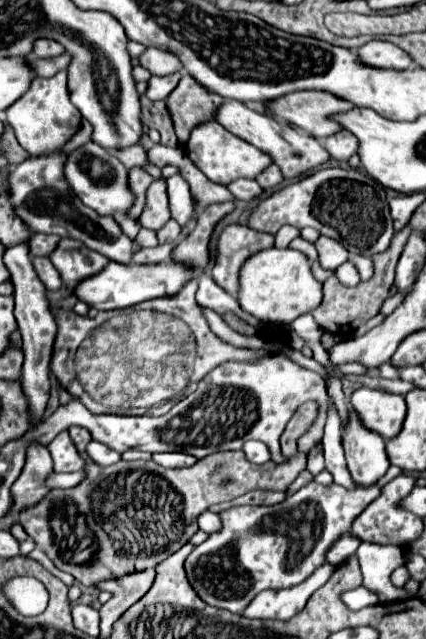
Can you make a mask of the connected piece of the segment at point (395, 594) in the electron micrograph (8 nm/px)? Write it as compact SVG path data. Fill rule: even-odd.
M361 543L355 555L363 573L363 587L373 591L381 603L393 603L407 597L403 589L397 589L391 583L391 573L405 563L399 547Z

